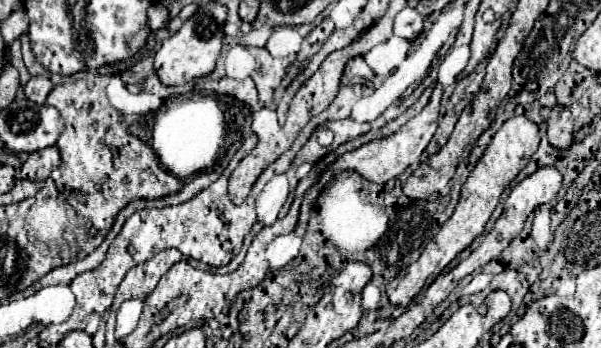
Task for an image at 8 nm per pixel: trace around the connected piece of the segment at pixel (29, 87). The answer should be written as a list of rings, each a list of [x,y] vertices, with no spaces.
[[[31,77],[25,85],[25,97],[33,103],[43,105],[51,89],[53,89],[53,83],[47,77]]]

